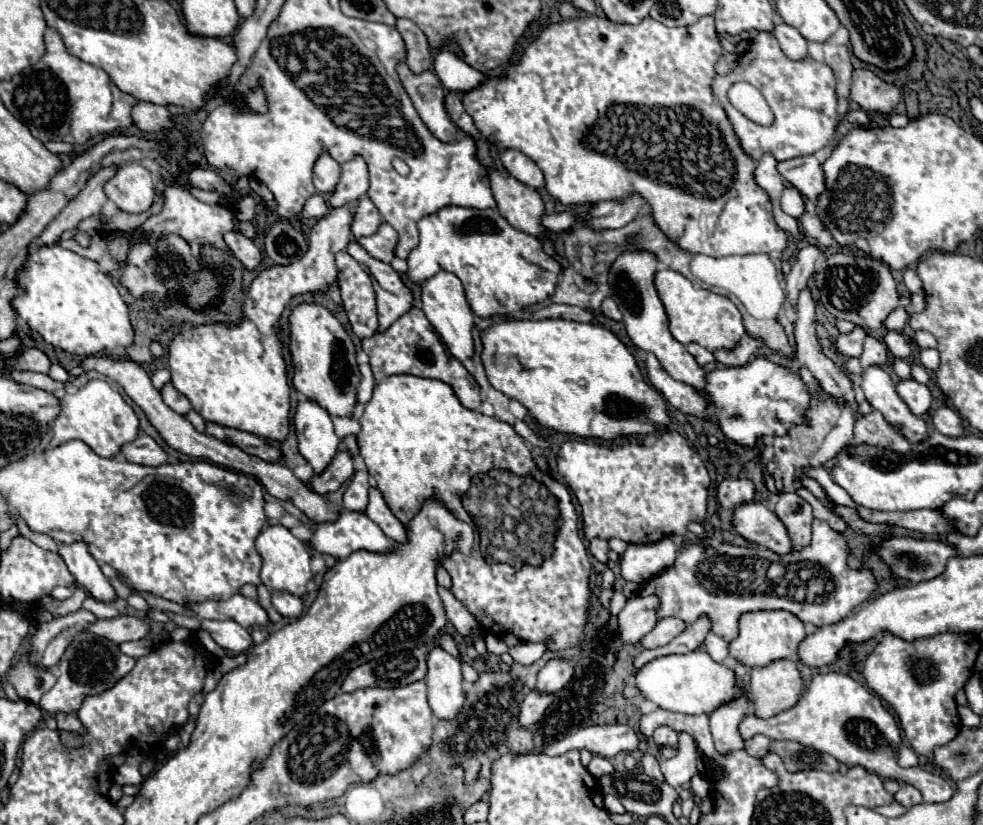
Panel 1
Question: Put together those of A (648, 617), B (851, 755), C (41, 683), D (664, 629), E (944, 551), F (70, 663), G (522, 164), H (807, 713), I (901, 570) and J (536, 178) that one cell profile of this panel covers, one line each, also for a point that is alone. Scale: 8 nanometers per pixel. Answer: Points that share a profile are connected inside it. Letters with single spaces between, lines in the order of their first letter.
A
B H
C
D
E I
F
G J

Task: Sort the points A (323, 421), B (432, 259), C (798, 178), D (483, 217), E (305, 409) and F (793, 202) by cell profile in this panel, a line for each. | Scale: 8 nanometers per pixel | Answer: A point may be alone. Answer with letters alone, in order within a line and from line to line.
A E
B D
C
F

